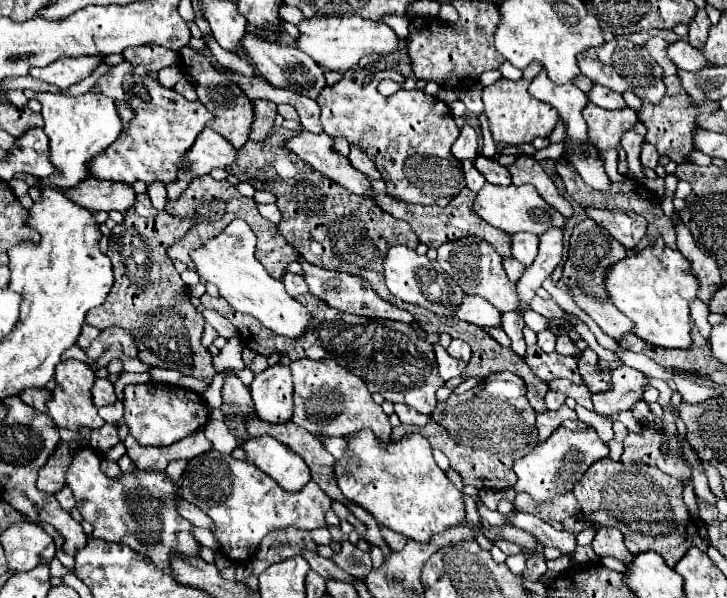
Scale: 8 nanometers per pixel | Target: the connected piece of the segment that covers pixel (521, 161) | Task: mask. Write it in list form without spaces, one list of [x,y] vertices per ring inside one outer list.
[[[521,155],[515,159],[513,165],[507,167],[513,183],[531,183],[535,185],[535,189],[539,191],[539,195],[555,209],[559,209],[565,217],[573,215],[571,203],[567,199],[563,199],[555,187],[555,183],[551,181],[551,177],[543,171],[543,167],[539,165],[539,161],[535,161],[535,157],[531,155]]]

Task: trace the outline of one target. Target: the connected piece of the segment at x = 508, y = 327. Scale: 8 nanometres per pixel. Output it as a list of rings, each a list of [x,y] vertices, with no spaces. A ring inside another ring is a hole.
[[[519,309],[517,311],[509,311],[501,313],[501,329],[511,337],[511,349],[519,355],[519,357],[523,357],[523,353],[525,353],[525,339],[523,339],[523,333],[521,333],[521,329],[525,327],[525,321],[523,321],[523,317],[521,317],[521,313],[519,313]]]

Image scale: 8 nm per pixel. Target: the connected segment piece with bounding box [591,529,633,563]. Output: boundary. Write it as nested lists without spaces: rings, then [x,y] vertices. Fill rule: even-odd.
[[[609,529],[607,537],[603,537],[603,533],[599,533],[599,537],[593,539],[591,547],[595,549],[595,553],[599,557],[615,557],[619,561],[633,561],[633,555],[627,551],[625,541],[623,541],[623,533],[619,529]]]

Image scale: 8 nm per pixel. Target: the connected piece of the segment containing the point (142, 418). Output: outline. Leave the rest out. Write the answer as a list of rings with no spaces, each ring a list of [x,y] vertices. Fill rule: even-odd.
[[[135,383],[125,387],[125,419],[129,433],[139,445],[167,447],[197,429],[205,427],[209,421],[209,411],[205,401],[193,393],[167,383]]]

